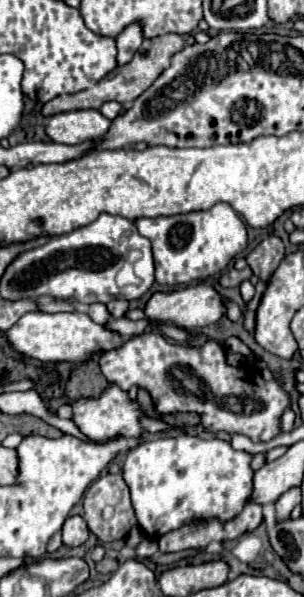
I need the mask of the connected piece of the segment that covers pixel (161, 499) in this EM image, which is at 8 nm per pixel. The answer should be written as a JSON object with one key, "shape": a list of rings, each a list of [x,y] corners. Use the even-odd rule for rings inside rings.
{"shape":[[[158,436],[156,440],[144,442],[138,448],[134,448],[122,462],[122,476],[124,482],[130,488],[130,498],[132,498],[132,508],[136,512],[138,526],[146,538],[160,538],[172,530],[182,528],[184,524],[192,522],[202,522],[202,520],[220,520],[228,522],[236,518],[246,502],[252,496],[252,458],[254,454],[244,452],[244,450],[234,450],[230,442],[226,440],[204,440],[198,436]]]}

